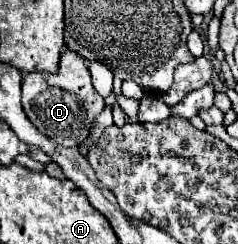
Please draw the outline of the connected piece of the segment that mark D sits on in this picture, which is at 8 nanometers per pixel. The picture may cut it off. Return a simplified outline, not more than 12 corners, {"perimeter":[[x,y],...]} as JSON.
{"perimeter":[[66,49],[58,73],[26,73],[22,109],[76,147],[104,109],[88,61]]}

